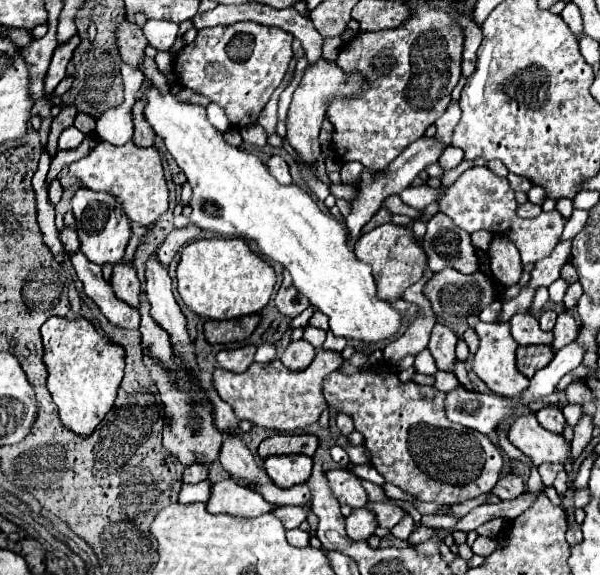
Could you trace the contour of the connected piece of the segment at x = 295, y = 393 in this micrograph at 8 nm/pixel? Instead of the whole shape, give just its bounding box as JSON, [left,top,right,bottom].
[214,351,346,433]

